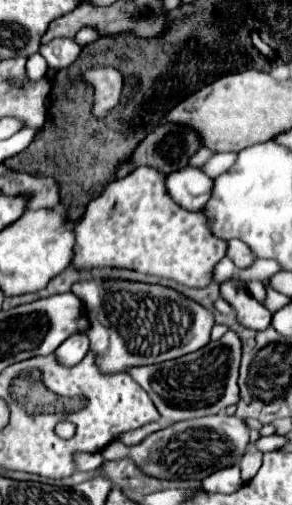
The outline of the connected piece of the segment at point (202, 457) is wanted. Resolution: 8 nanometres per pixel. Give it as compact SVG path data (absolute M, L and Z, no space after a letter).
M205 416L195 420L185 420L171 424L167 428L161 428L153 434L149 434L141 444L137 446L125 446L119 440L113 440L105 452L101 452L103 458L119 460L119 458L131 458L147 476L161 478L161 480L203 480L205 476L227 468L231 464L239 464L243 452L249 444L249 430L237 416Z

